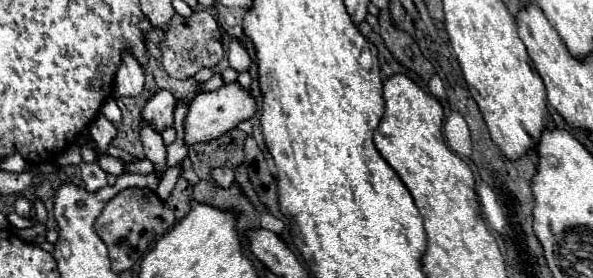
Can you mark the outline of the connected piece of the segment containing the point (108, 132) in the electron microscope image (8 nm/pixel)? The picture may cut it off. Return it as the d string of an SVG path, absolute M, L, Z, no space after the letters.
M98 114L98 118L94 118L94 122L90 124L90 134L98 146L100 152L106 152L106 148L110 146L110 142L116 136L116 126L104 118L104 114Z

